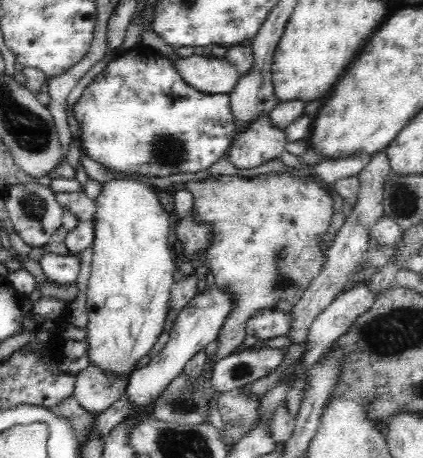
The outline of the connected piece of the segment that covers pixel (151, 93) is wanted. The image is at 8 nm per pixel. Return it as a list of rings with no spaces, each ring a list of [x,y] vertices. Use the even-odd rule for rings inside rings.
[[[142,42],[128,51],[117,54],[112,61],[107,63],[102,72],[85,87],[81,97],[73,104],[73,116],[79,125],[80,133],[77,138],[73,138],[79,152],[84,152],[91,160],[99,162],[107,170],[123,171],[124,174],[142,174],[142,176],[153,176],[153,178],[169,178],[173,175],[197,173],[209,168],[223,156],[233,141],[233,128],[235,128],[230,94],[207,94],[194,89],[182,80],[182,76],[174,68],[173,61],[149,50]]]

